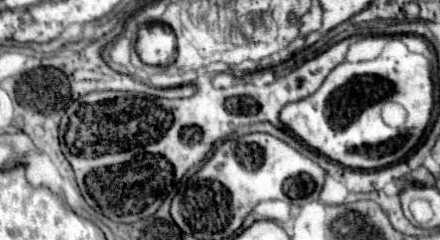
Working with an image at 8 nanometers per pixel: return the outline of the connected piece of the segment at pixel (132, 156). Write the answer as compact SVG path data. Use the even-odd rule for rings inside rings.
M346 38L330 46L316 58L266 86L238 84L216 90L206 76L200 76L196 94L182 100L146 98L140 94L130 96L130 92L90 92L74 100L66 110L68 126L60 136L62 154L76 174L80 192L84 184L106 218L114 222L144 220L158 210L170 184L178 182L186 170L202 162L214 142L232 134L230 124L272 122L278 126L278 112L290 102L312 96L330 70L344 60L344 54L354 40L356 38Z

